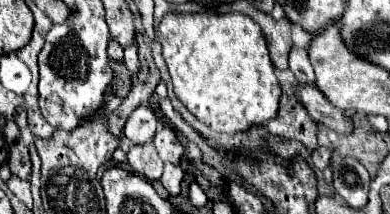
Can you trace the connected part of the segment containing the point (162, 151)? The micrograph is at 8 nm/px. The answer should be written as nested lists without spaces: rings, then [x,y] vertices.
[[[161,125],[153,137],[153,145],[163,163],[179,163],[183,155],[183,145],[177,139],[177,133],[169,125]]]

